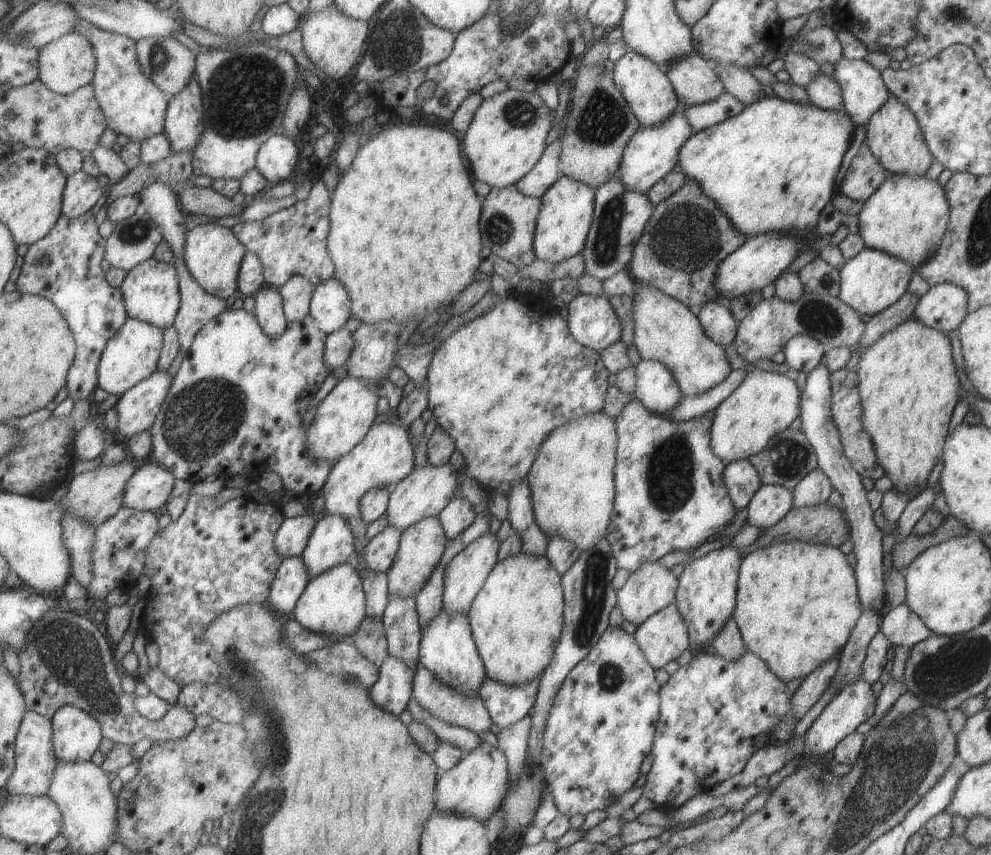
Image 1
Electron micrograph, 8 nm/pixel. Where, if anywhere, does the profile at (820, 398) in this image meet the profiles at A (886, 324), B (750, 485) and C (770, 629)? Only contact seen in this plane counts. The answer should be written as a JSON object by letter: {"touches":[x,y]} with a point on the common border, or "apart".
{"A":"apart","B":"apart","C":{"touches":[856,588]}}

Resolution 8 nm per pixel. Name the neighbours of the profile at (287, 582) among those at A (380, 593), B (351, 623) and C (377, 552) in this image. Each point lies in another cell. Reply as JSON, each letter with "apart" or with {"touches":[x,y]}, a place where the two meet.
{"A":"apart","B":{"touches":[300,594]},"C":"apart"}

